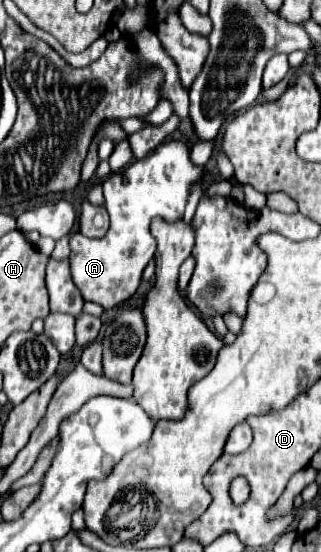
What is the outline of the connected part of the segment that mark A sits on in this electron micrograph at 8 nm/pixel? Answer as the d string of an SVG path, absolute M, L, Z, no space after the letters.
M168 141L160 143L154 151L150 151L146 157L130 163L126 169L112 173L104 183L104 199L106 199L106 211L110 215L110 229L102 239L88 239L82 233L74 233L70 239L70 267L72 267L72 279L76 287L80 289L84 301L92 301L102 305L104 309L112 309L120 303L124 303L128 297L132 297L140 285L142 271L148 265L148 261L154 257L156 241L150 235L150 223L156 215L162 215L166 221L174 221L182 217L190 183L202 179L204 167L196 167L190 161L190 149L182 141Z

